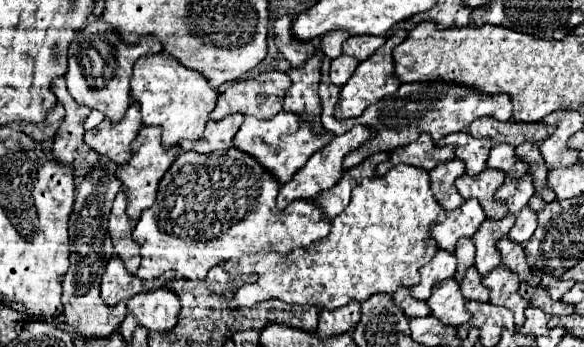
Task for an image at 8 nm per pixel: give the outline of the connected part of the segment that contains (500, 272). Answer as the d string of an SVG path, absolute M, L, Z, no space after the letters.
M503 266L495 268L491 274L487 274L483 280L481 280L483 286L487 286L491 290L489 294L489 302L491 304L499 304L499 306L505 306L505 308L511 308L513 316L515 316L515 324L521 326L525 322L525 308L529 306L527 300L523 300L519 294L517 294L517 288L519 288L519 276Z

